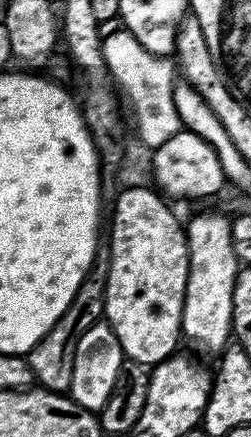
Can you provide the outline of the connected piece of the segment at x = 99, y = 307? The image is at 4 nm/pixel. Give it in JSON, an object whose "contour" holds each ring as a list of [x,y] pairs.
{"contour":[[[103,252],[96,257],[91,265],[91,270],[83,279],[77,296],[69,304],[69,308],[58,320],[55,327],[46,334],[39,343],[25,355],[29,368],[33,372],[35,382],[42,389],[51,390],[57,394],[70,391],[73,380],[73,357],[75,353],[75,341],[95,322],[100,321],[105,314],[105,299],[107,296],[107,273],[111,267],[110,253]]]}

